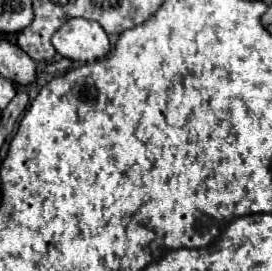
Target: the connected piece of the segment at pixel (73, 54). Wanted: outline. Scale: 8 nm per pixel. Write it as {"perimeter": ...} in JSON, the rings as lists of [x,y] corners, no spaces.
{"perimeter":[[[69,18],[51,38],[59,56],[85,64],[103,58],[109,52],[109,38],[105,30],[85,18]]]}

